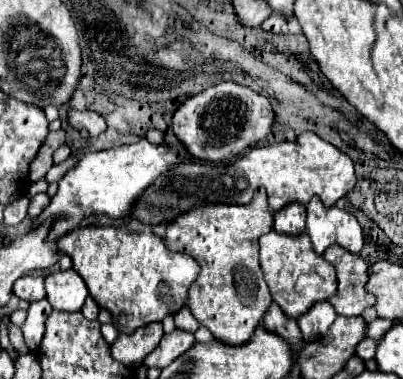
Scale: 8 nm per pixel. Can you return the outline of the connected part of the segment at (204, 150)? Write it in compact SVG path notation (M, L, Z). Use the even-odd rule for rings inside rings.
M219 82L187 98L173 114L173 132L185 144L191 156L199 160L221 162L241 156L245 150L267 140L275 116L269 100L235 82Z

